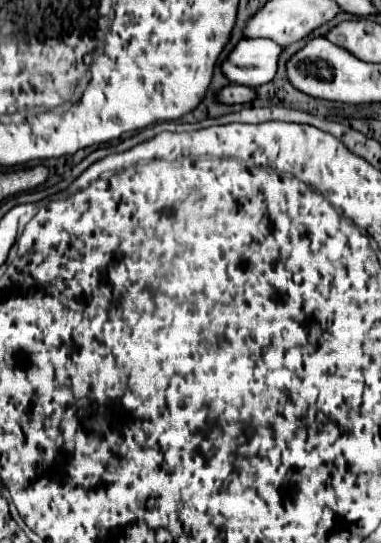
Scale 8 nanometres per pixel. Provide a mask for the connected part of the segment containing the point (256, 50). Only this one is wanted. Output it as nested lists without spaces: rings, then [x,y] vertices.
[[[241,39],[221,69],[231,83],[257,89],[273,81],[281,53],[283,47],[271,39]]]

